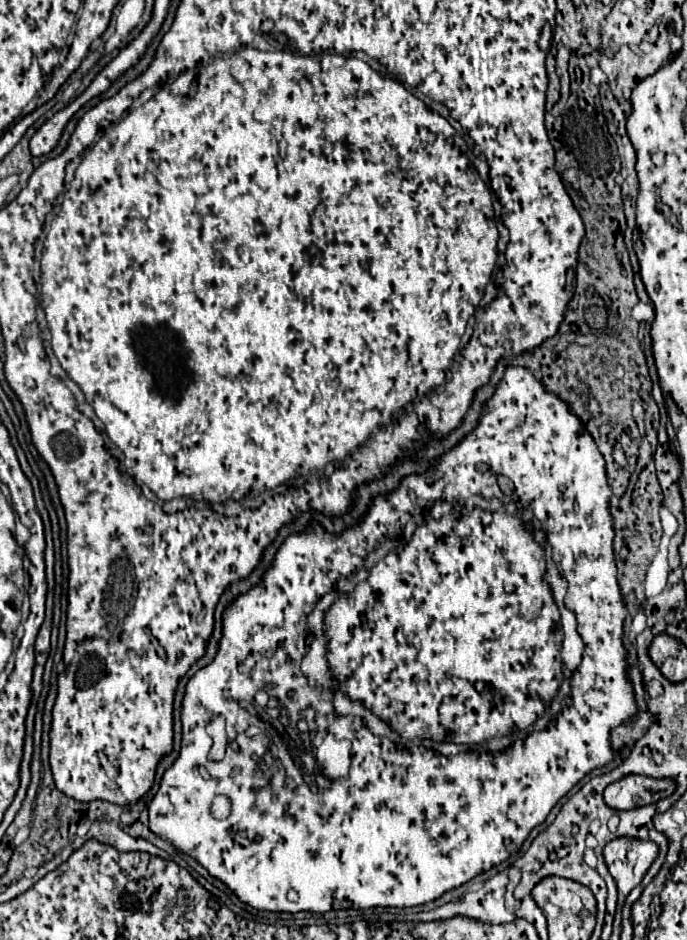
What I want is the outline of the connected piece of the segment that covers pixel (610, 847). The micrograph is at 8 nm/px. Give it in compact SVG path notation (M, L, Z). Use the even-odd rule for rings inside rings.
M627 837L613 839L605 845L605 863L615 879L619 899L625 899L629 891L641 883L649 865L655 861L657 851L657 845L651 841L637 841Z

